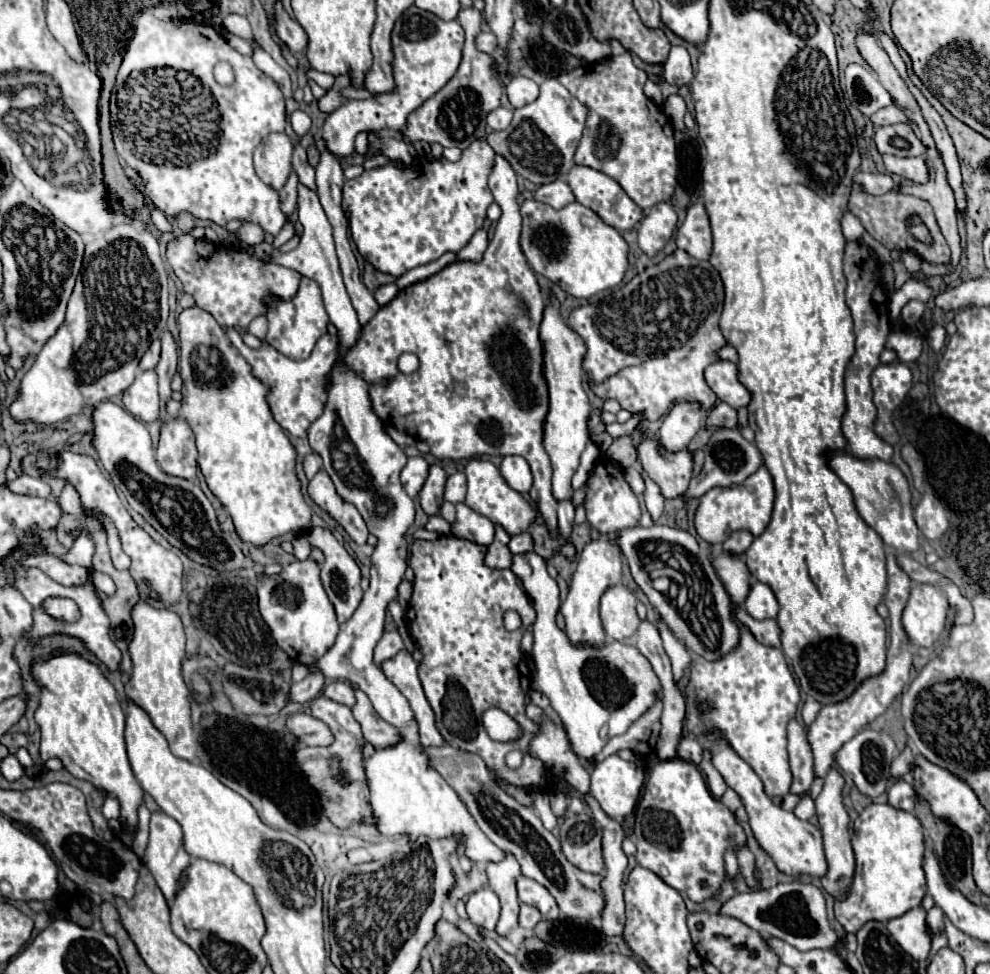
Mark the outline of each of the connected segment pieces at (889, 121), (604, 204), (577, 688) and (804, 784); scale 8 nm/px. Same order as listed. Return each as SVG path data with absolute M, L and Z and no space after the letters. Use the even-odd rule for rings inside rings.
M889 105L885 109L879 109L877 113L871 115L871 121L873 121L875 127L879 127L879 125L895 125L895 123L909 125L909 119L905 117L905 113L901 113L901 109L897 109L897 105Z
M575 165L567 175L567 185L571 187L575 199L581 205L593 209L607 225L615 227L617 231L629 231L641 219L641 209L627 197L627 193L621 189L621 185L617 181L613 181L611 177L607 177L601 171L595 171L585 165Z
M535 551L513 555L511 571L523 581L523 589L537 611L537 621L533 625L533 661L537 677L533 689L549 697L551 707L565 725L573 751L583 761L591 761L611 737L625 733L629 725L655 703L659 697L659 679L649 661L633 645L613 641L611 645L593 649L569 643L565 633L555 625L555 615L559 611L557 581L549 577L547 563Z
M797 719L789 721L787 725L787 739L789 739L789 765L793 773L793 793L803 793L813 783L813 751L809 749L807 729L797 723Z

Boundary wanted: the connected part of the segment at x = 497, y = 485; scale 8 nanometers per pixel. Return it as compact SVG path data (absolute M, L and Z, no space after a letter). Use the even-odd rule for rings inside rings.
M471 459L465 465L463 473L467 477L467 497L465 497L465 505L469 505L473 511L489 517L493 523L503 525L509 531L509 535L517 535L517 533L523 533L523 531L529 529L529 525L533 523L533 519L537 515L537 509L531 503L527 503L521 493L513 491L505 483L505 479L501 477L499 469L491 461Z

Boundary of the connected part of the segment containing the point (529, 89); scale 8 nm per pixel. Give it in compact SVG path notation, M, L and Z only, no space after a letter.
M521 75L513 77L513 81L507 85L505 91L507 91L507 97L509 97L509 101L511 101L511 105L515 109L519 109L519 107L535 101L537 95L539 95L537 83L531 81L531 79L527 79L527 77L521 77Z

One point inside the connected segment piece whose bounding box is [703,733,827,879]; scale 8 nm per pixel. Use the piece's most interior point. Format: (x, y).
(795, 846)

